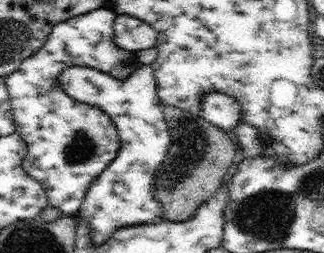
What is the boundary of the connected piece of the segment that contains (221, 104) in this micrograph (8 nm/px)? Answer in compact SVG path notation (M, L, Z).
M211 92L203 96L200 116L222 130L236 132L236 127L243 120L243 113L241 104L230 95Z

